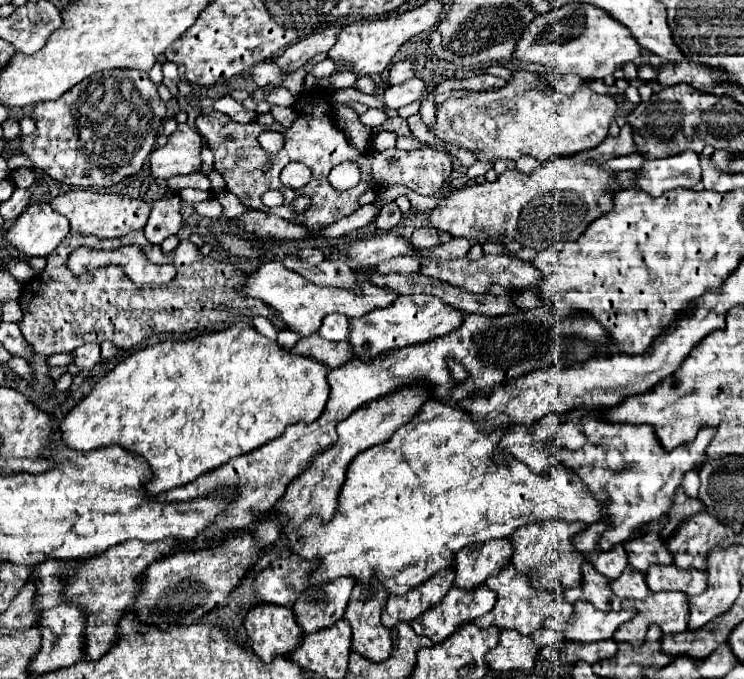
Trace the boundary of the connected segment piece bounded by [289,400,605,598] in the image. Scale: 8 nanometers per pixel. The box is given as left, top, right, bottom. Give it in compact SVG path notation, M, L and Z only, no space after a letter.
M429 400L423 408L419 408L409 424L401 426L391 436L389 442L373 446L351 460L347 480L341 488L337 516L333 516L329 524L321 524L317 518L307 520L289 540L291 550L301 558L321 560L307 588L309 598L321 596L313 590L323 582L339 576L353 576L367 584L373 572L377 572L379 582L387 588L387 594L405 594L409 588L419 586L441 568L451 566L453 554L469 544L485 542L489 538L509 538L527 522L561 518L565 522L581 520L585 524L593 524L599 520L605 502L597 500L589 488L585 488L583 480L573 474L573 470L555 466L545 478L531 472L509 452L501 452L505 464L495 462L493 456L499 440L507 432L509 426L501 424L493 430L483 430L463 408L449 406L443 400Z

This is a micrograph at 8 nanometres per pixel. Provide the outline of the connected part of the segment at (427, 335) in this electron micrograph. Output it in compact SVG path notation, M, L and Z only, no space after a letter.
M413 294L399 296L391 306L377 308L367 312L365 316L351 320L351 336L349 342L355 348L355 356L361 360L369 360L385 350L397 350L403 346L419 344L433 340L437 336L445 336L463 324L463 312L445 304L437 296L431 294Z

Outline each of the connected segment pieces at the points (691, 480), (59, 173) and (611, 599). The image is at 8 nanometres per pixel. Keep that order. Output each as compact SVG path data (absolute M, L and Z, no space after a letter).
M691 470L693 474L685 474L685 478L683 478L683 490L689 494L689 496L693 496L693 498L697 498L697 492L699 492L699 476L697 476L697 472L695 470Z
M115 70L93 74L81 80L77 86L67 90L55 102L41 102L35 106L31 118L37 124L37 130L31 136L23 136L21 152L13 154L7 164L11 170L17 168L41 168L53 180L85 186L85 188L109 188L121 182L127 176L133 176L141 170L145 158L155 146L155 136L159 124L165 118L165 102L157 94L157 84L153 84L147 72L123 70L123 76L115 78Z
M589 560L583 564L583 584L581 584L581 600L591 602L599 610L619 610L621 600L613 596L609 588L609 580L601 576L593 566L589 566Z

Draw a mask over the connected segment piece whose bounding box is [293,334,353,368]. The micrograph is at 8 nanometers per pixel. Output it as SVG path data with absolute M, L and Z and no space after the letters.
M319 334L303 338L299 344L293 346L293 352L311 356L311 358L327 364L329 368L339 368L341 364L345 364L353 358L353 352L349 352L349 342L331 342L331 340L321 338Z

